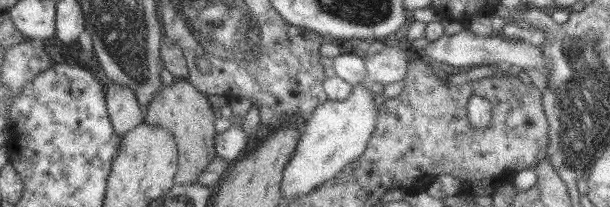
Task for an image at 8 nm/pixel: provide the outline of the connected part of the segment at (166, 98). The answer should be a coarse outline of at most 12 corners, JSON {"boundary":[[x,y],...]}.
{"boundary":[[176,78],[144,122],[177,141],[174,184],[195,184],[216,153],[208,96]]}

